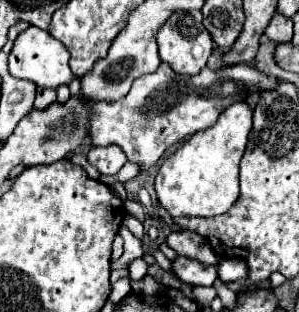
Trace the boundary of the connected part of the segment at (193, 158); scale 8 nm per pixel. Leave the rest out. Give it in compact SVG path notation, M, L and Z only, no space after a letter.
M235 102L225 108L211 128L195 132L159 168L155 178L157 198L167 212L177 216L219 216L225 214L239 196L239 162L253 128L253 108Z

